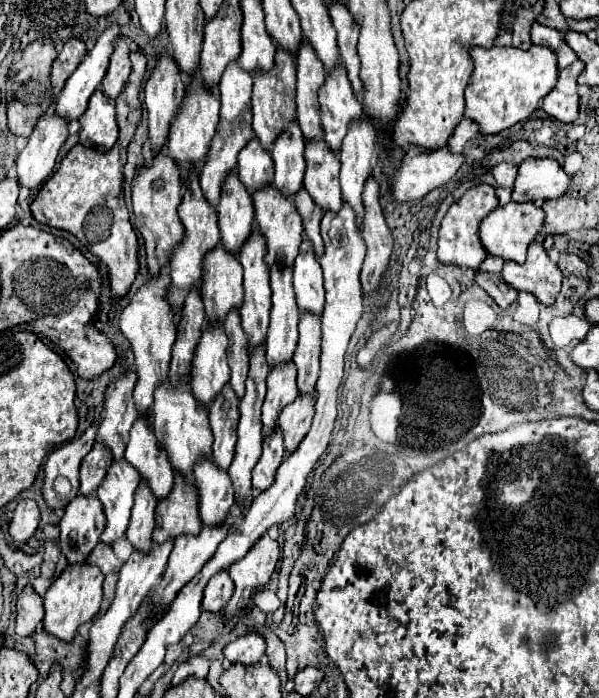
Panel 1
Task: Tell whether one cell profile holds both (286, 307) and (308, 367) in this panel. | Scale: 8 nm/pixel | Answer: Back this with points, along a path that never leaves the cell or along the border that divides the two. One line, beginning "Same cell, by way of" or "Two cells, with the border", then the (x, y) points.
Two cells, with the border (292, 360), (293, 353), (297, 348), (298, 324), (301, 313)

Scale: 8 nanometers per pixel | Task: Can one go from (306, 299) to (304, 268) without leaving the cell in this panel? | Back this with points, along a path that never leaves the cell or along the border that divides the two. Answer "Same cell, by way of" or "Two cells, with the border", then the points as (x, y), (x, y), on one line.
Same cell, by way of (305, 292), (309, 277)

